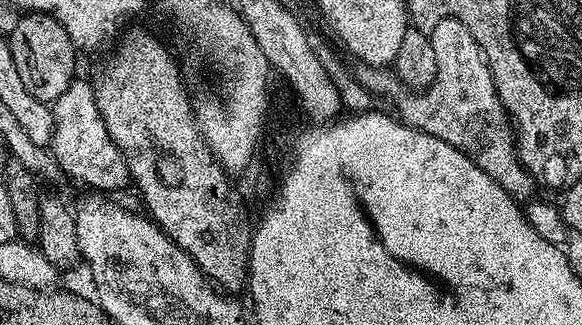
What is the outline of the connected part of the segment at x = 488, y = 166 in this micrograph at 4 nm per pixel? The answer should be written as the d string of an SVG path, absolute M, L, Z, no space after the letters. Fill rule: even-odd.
M452 18L442 19L428 34L432 49L436 51L436 75L426 90L421 93L409 90L393 70L367 66L363 66L358 75L363 89L394 99L398 106L396 115L401 122L432 137L440 137L440 141L448 141L448 145L460 149L460 153L484 169L484 173L488 173L488 177L499 183L515 201L529 200L536 184L518 159L511 120L498 100L494 78L476 37L468 33L459 19Z

